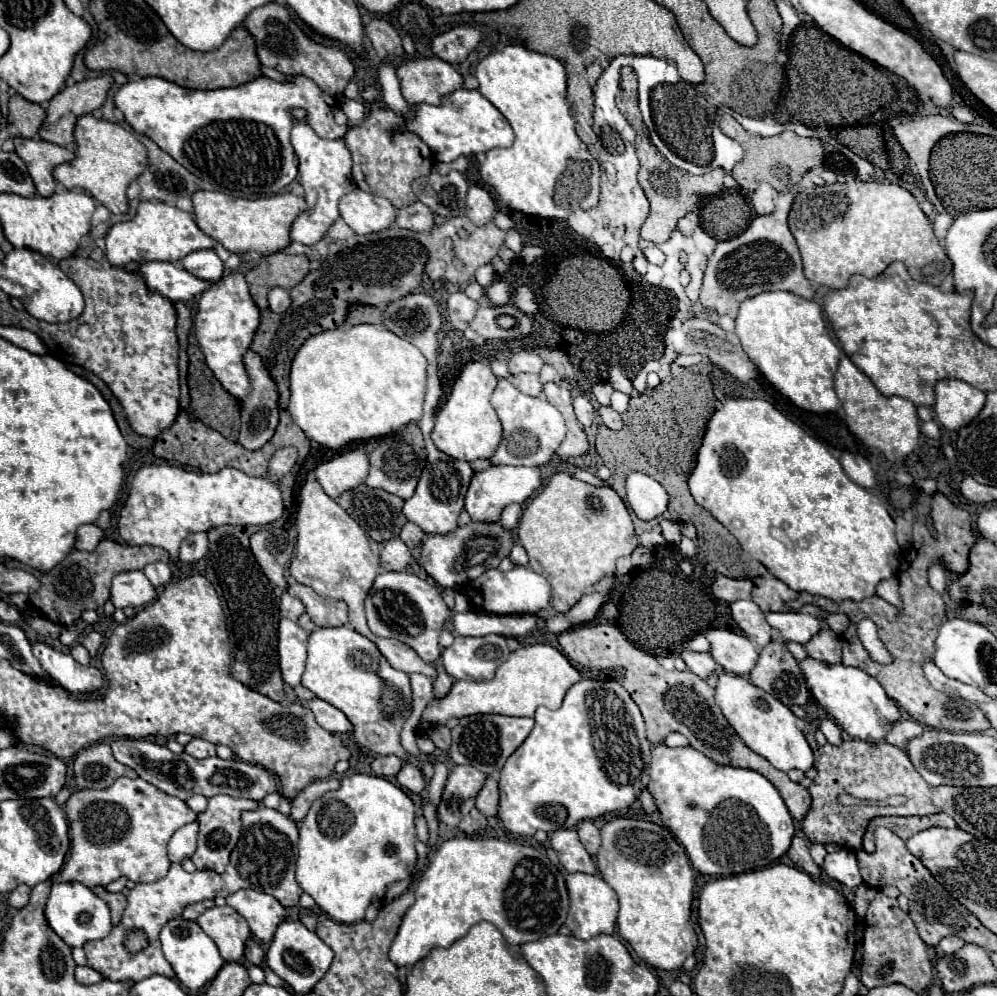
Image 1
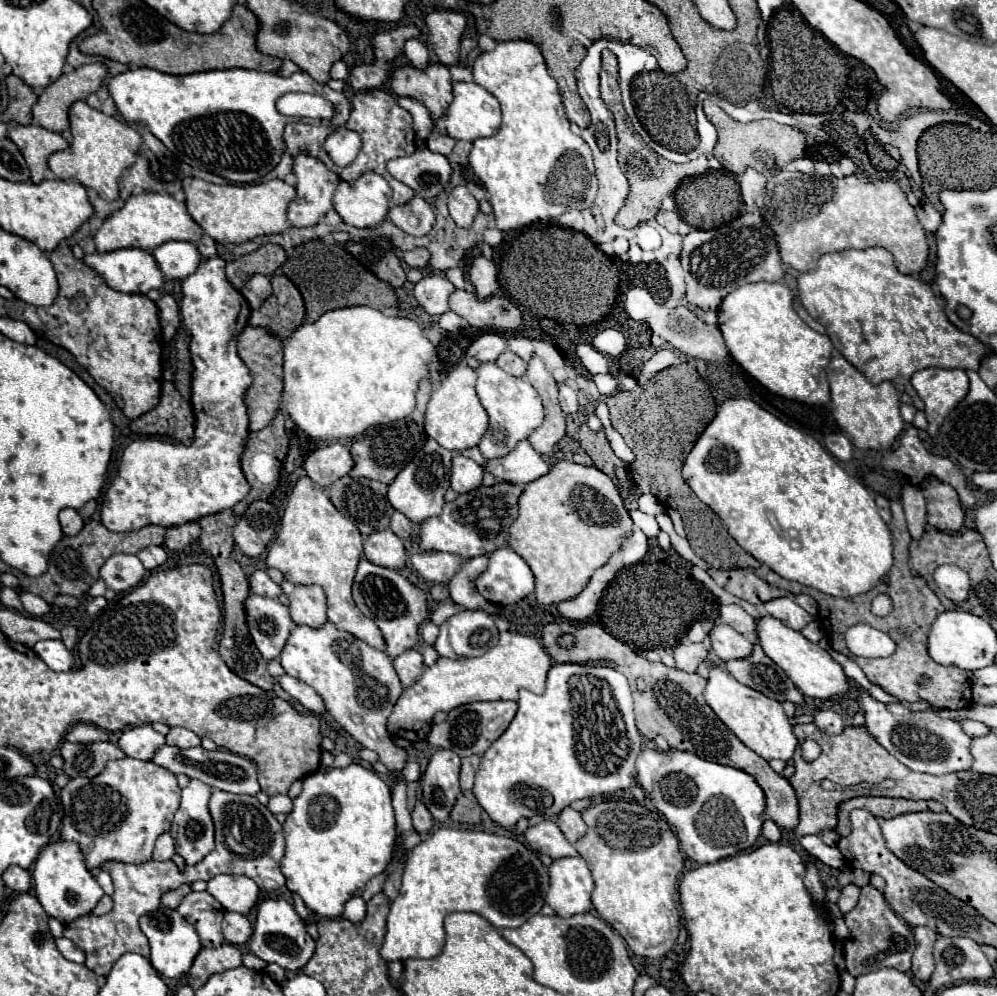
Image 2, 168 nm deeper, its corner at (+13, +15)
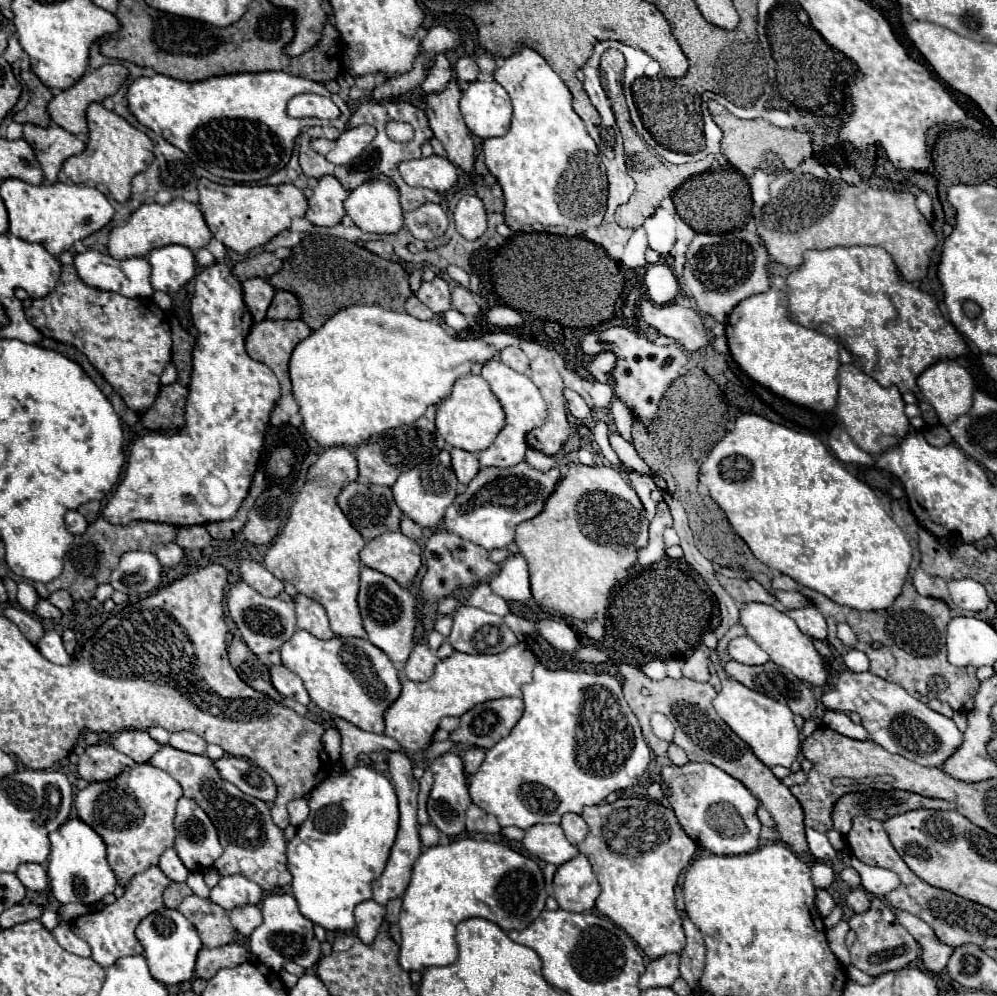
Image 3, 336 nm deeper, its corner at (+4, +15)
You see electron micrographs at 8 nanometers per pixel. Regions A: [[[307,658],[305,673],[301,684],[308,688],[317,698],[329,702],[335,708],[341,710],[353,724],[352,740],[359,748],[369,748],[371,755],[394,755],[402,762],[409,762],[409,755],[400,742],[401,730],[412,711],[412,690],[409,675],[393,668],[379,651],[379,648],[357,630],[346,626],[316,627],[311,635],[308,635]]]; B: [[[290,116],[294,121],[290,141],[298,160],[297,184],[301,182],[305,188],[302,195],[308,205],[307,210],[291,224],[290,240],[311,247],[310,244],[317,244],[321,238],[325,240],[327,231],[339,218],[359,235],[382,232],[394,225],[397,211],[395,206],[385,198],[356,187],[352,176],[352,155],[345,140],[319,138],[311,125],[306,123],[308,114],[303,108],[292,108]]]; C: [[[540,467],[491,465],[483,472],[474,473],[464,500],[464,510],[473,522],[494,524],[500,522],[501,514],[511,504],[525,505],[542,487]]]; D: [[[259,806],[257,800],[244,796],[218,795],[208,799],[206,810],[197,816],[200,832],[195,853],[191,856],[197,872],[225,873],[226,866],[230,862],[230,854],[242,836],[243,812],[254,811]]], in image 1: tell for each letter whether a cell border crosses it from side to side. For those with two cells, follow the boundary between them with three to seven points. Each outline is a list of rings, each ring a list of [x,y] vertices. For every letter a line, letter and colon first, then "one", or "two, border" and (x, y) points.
A: one
B: two, border (356, 187), (348, 191), (337, 202), (337, 210), (340, 217)
C: one
D: one

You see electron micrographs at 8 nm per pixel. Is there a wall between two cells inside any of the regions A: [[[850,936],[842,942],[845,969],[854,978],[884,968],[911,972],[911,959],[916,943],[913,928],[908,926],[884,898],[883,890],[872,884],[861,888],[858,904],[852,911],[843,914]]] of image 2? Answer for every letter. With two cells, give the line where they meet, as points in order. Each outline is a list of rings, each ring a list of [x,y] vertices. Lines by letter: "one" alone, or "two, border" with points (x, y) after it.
A: one

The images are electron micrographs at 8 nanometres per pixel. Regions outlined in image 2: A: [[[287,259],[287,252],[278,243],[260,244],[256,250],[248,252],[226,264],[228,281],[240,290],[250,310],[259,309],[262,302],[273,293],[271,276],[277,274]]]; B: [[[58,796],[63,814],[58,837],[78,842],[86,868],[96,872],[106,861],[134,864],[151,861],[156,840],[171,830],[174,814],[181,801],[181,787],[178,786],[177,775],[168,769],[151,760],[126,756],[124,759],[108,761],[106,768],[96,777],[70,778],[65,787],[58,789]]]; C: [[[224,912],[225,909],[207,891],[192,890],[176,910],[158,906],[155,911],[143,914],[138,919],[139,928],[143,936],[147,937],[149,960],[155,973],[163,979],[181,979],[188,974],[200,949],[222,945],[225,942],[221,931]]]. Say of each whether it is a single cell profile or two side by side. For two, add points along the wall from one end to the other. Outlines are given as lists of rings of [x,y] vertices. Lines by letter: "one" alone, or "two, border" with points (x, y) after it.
A: two, border (269, 278), (264, 274), (253, 274), (238, 289)
B: one
C: two, border (174, 910), (193, 927), (202, 947)

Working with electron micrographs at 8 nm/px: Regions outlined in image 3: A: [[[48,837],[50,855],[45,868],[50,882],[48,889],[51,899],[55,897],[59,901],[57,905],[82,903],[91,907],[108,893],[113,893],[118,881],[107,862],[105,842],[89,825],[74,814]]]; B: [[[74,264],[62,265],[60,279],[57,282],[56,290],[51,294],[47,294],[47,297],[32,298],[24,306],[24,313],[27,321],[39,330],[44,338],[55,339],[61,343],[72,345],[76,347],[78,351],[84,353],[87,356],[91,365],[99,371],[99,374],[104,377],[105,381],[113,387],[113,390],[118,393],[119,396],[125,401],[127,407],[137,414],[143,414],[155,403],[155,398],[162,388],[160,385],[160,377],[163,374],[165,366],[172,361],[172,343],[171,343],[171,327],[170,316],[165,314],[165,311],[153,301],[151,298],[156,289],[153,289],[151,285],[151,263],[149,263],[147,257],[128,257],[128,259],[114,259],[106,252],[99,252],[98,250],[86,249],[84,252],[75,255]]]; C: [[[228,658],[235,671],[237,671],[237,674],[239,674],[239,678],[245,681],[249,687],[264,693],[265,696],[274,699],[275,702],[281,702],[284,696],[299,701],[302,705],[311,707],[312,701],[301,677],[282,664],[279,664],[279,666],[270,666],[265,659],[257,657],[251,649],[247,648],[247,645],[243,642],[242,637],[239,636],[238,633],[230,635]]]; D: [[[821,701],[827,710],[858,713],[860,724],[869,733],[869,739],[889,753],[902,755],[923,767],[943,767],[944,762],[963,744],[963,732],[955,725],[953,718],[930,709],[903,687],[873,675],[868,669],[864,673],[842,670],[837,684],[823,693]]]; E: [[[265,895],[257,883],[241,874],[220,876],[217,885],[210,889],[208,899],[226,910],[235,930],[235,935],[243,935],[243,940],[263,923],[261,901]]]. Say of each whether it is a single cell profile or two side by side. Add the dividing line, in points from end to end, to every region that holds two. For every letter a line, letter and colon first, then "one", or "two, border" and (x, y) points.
A: one
B: two, border (74, 264), (78, 276), (95, 288), (118, 292), (130, 297), (150, 298)
C: two, border (270, 666), (271, 684), (282, 696)
D: one
E: two, border (260, 905), (244, 904), (235, 906), (228, 912)

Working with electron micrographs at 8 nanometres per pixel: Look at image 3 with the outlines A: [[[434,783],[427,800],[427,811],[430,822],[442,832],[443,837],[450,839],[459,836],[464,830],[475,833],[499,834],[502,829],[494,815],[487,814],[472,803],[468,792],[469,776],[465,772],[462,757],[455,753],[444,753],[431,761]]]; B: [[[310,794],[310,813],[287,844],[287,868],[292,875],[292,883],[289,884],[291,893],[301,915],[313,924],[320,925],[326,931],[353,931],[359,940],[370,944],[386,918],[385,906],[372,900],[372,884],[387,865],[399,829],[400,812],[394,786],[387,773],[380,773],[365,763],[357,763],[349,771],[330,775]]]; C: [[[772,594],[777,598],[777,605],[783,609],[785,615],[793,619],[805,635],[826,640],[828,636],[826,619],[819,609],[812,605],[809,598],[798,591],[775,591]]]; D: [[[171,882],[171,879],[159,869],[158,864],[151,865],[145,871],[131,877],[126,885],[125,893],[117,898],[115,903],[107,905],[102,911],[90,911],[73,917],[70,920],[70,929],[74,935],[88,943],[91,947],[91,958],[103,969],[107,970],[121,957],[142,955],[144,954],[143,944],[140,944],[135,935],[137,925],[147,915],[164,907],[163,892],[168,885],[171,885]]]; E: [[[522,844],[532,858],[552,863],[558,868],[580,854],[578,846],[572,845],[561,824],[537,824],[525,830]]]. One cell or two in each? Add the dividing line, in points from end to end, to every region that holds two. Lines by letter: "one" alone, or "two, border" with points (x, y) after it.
A: two, border (471, 801), (465, 810), (466, 829)
B: two, border (371, 900), (363, 900), (353, 909), (355, 920), (353, 930)
C: two, border (811, 605), (807, 604), (783, 610)
D: one
E: one

